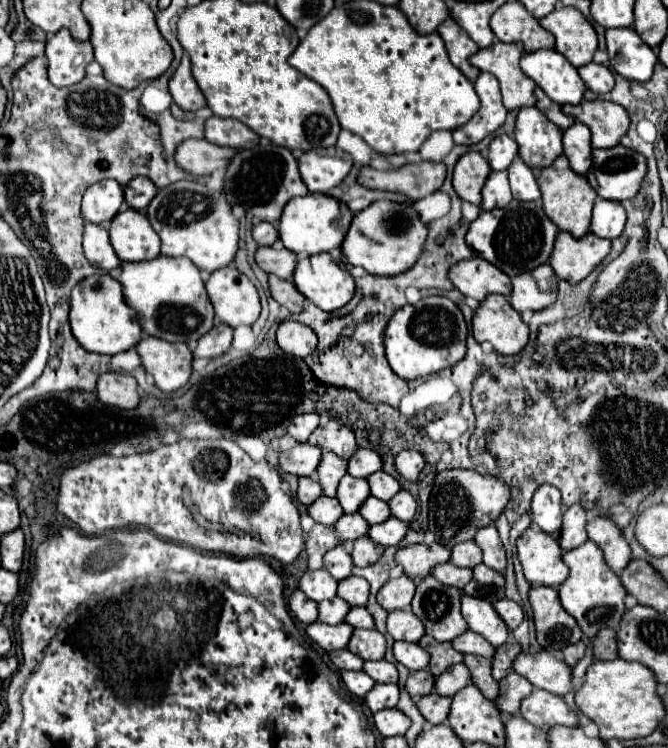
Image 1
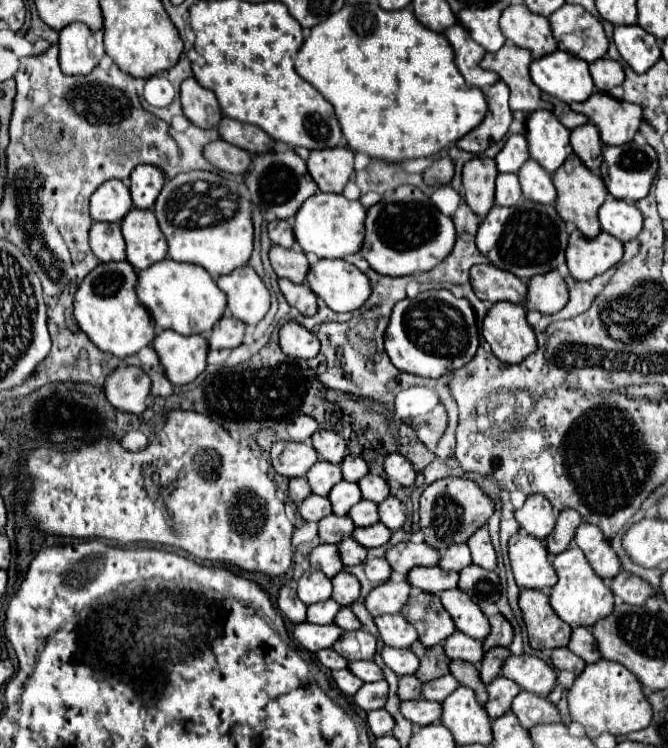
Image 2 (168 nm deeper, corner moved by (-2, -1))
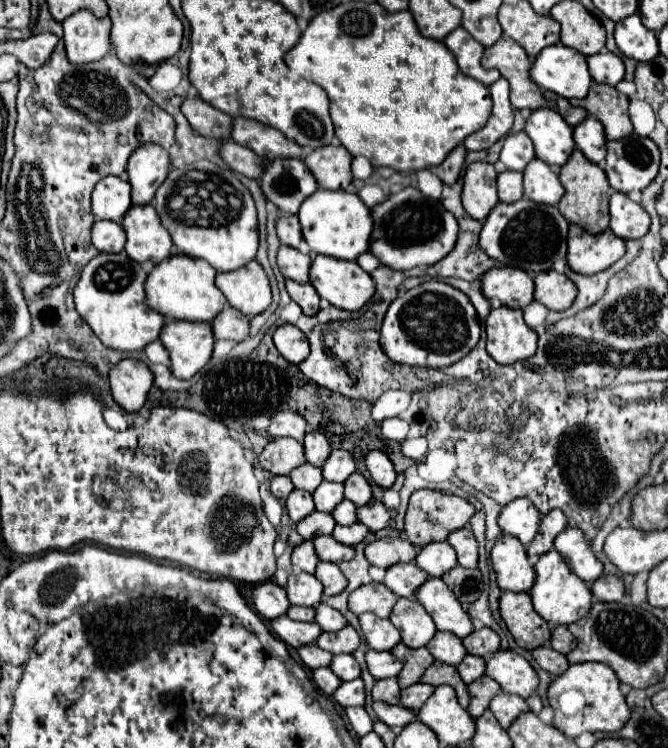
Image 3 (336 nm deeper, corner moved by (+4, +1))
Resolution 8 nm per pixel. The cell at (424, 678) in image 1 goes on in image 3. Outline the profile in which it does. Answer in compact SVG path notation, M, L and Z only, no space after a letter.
M384 678L384 680L376 680L374 688L372 688L372 698L374 700L382 700L386 704L398 704L400 700L400 686L396 678Z

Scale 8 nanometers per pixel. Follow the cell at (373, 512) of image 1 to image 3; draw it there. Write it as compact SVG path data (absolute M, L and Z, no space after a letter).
M342 500L330 514L340 526L350 526L356 522L356 506L350 500Z

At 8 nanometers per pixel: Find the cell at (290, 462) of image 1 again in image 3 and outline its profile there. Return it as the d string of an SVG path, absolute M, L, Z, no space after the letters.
M294 438L272 440L258 456L260 466L272 474L290 474L294 468L306 462L304 448Z

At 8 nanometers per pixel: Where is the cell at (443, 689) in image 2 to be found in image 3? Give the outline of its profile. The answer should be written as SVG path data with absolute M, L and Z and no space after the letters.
M412 684L410 688L404 688L402 690L402 696L400 696L400 706L408 708L408 710L418 710L426 700L428 696L434 692L434 688L430 684Z

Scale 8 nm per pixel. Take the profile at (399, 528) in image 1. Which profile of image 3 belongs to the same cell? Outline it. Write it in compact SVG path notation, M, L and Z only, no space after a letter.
M356 522L352 526L336 526L332 532L332 538L346 546L356 546L358 542L362 542L366 532L368 532L368 528L364 528L360 522Z

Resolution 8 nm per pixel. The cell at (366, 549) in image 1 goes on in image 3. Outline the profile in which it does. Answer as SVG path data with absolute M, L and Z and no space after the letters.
M314 536L312 538L314 542L314 550L316 550L316 556L320 560L326 560L326 562L344 562L344 560L350 560L354 556L354 548L352 546L346 546L346 544L340 544L336 542L332 536Z

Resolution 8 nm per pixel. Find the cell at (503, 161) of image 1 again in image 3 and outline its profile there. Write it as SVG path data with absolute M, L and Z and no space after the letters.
M518 132L518 134L510 134L504 140L504 148L500 152L500 162L508 168L508 170L518 170L522 172L526 168L526 164L534 158L534 146L532 140L526 136L526 132Z

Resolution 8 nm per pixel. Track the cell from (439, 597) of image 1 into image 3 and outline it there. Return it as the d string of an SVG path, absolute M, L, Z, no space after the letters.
M398 598L388 620L400 630L402 644L408 648L422 648L434 636L436 626L414 598Z

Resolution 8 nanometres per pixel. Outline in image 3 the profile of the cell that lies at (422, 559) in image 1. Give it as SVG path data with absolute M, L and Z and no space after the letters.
M380 538L364 548L364 556L378 568L388 568L398 562L414 562L416 548L402 538Z

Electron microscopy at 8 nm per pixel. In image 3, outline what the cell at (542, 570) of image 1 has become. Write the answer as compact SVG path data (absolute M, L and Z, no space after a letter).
M502 534L490 552L490 562L500 590L528 592L532 588L534 568L518 538Z

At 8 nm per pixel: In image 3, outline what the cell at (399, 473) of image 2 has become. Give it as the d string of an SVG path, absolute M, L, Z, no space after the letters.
M372 450L366 454L366 468L372 476L372 480L380 486L380 488L390 488L396 480L396 472L392 462L388 460L388 456L380 450Z

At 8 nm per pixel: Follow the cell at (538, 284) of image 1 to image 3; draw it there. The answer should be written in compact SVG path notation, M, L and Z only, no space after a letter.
M546 270L540 272L536 278L536 292L534 292L534 300L544 304L550 310L562 312L566 308L572 306L572 302L576 300L578 290L574 288L574 282L564 276L558 274L556 270Z

